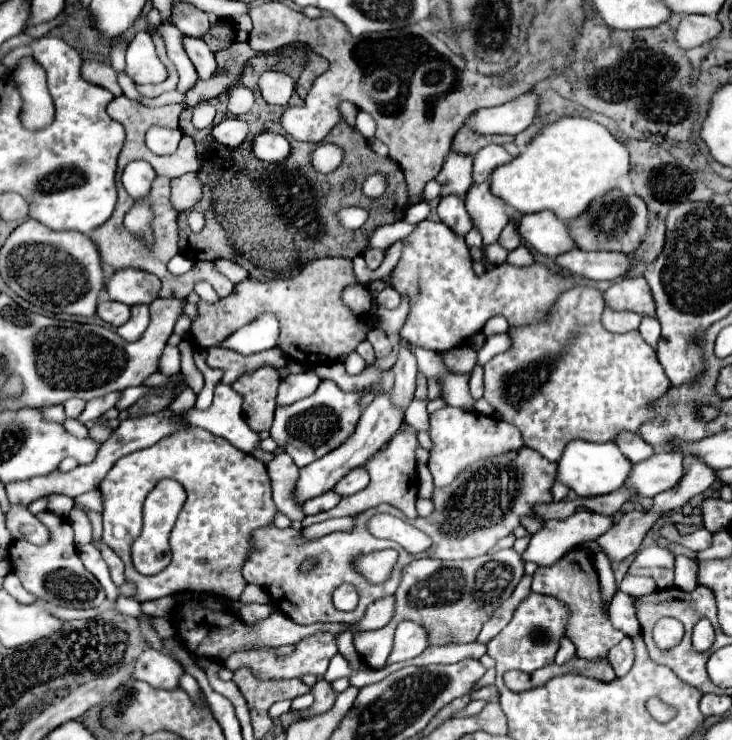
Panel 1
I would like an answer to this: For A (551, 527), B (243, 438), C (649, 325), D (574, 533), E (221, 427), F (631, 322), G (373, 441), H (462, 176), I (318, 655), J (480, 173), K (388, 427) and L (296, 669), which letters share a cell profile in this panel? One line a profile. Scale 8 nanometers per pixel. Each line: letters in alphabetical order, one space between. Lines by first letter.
A D
B E
C
F
G K
H
I L
J

